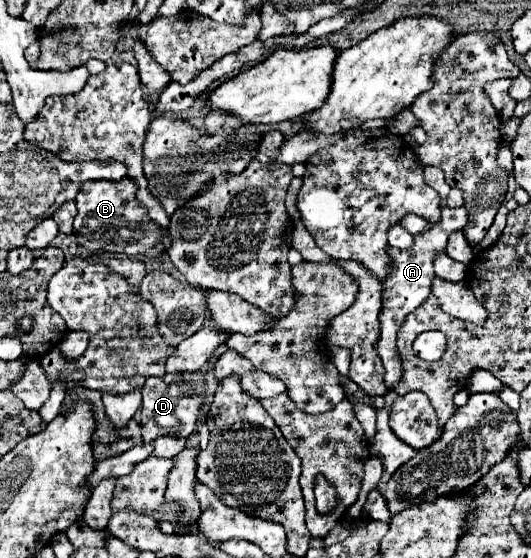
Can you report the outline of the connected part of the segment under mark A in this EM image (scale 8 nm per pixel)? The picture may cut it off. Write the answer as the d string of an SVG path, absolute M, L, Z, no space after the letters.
M441 206L441 222L437 222L437 226L433 226L433 222L429 222L429 228L421 234L413 236L413 246L409 250L391 250L389 246L389 258L393 258L391 266L389 266L389 274L383 282L383 306L379 312L379 322L381 322L381 334L379 340L373 344L373 348L377 350L379 358L383 360L385 366L385 386L393 388L395 384L401 382L403 378L403 366L401 366L401 356L397 354L397 330L401 328L403 320L407 314L411 314L417 306L421 306L421 302L425 302L425 298L431 294L433 288L433 260L437 258L437 254L441 250L445 250L449 232L453 230L463 230L467 222L467 210L465 208L447 208Z

